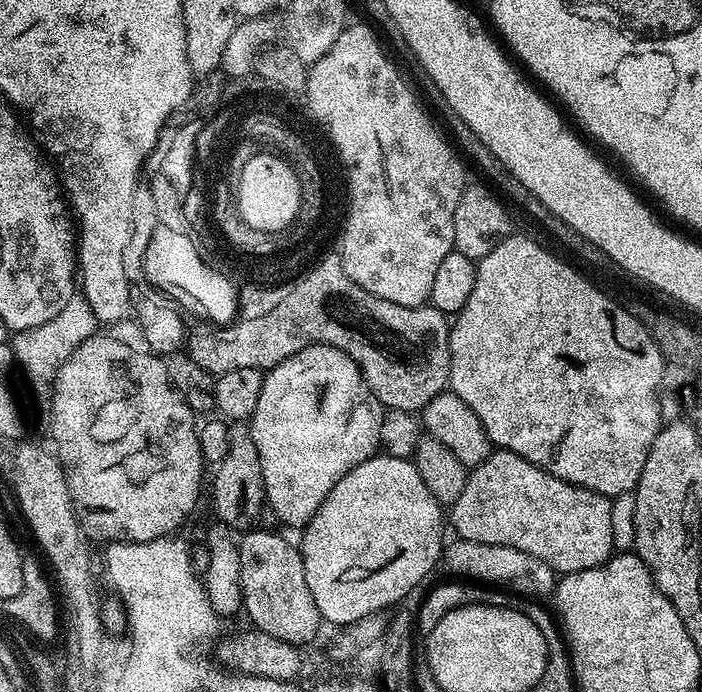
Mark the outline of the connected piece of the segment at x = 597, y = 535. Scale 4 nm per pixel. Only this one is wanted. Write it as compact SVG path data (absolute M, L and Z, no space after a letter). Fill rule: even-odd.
M507 450L493 451L491 456L487 456L483 462L476 465L468 473L468 481L462 490L462 494L456 500L456 503L450 508L450 524L456 527L455 535L465 540L477 540L487 544L501 544L502 546L514 546L526 554L534 554L534 558L542 558L558 574L565 572L577 572L578 570L590 570L599 564L605 564L609 556L613 555L612 535L610 534L610 510L612 509L611 499L607 496L601 496L599 492L592 492L589 488L579 488L577 484L566 482L557 476L551 476L537 464L532 464L526 458L522 458L516 452Z

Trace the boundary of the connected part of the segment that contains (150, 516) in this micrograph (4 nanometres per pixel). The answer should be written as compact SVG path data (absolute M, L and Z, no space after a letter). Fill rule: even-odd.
M103 334L91 336L66 358L66 362L62 362L56 380L52 383L52 395L47 401L48 424L52 427L52 440L56 443L55 451L68 479L69 493L72 495L76 516L89 537L97 536L98 539L104 540L103 542L133 544L173 535L177 531L176 527L195 510L196 502L200 498L200 482L204 478L204 468L206 469L206 461L198 442L197 414L192 412L187 404L185 393L180 390L176 392L171 378L168 377L168 368L163 364L165 361L159 355L143 347L140 348L131 348L130 345L123 344L112 336L103 336Z

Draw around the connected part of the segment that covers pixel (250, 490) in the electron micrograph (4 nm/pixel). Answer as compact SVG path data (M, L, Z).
M236 422L229 427L230 450L226 450L226 458L215 465L216 477L212 480L212 508L216 511L215 519L231 530L248 530L257 523L259 512L266 503L264 499L264 479L262 478L262 462L258 454L258 446L254 446L251 427L244 422Z

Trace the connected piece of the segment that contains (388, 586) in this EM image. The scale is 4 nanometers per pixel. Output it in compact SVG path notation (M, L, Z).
M377 454L343 476L322 506L318 506L314 518L304 525L304 537L298 540L304 557L306 586L314 594L314 606L318 606L321 621L351 626L362 618L383 613L383 608L399 605L403 596L410 595L431 574L432 567L441 563L446 547L446 516L440 512L441 504L430 494L411 459Z

